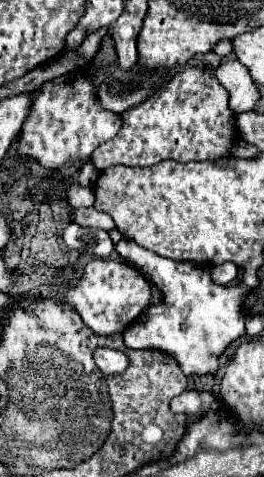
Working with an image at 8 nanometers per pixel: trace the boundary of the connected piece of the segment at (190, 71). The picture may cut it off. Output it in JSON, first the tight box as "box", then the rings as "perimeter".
{"box":[91,67,239,171],"perimeter":[[[187,67],[185,71],[175,73],[143,103],[121,113],[121,119],[123,127],[119,129],[119,135],[101,143],[91,155],[93,165],[101,171],[111,165],[145,167],[165,159],[181,163],[215,161],[227,157],[239,139],[235,113],[229,109],[229,93],[205,67]]]}

